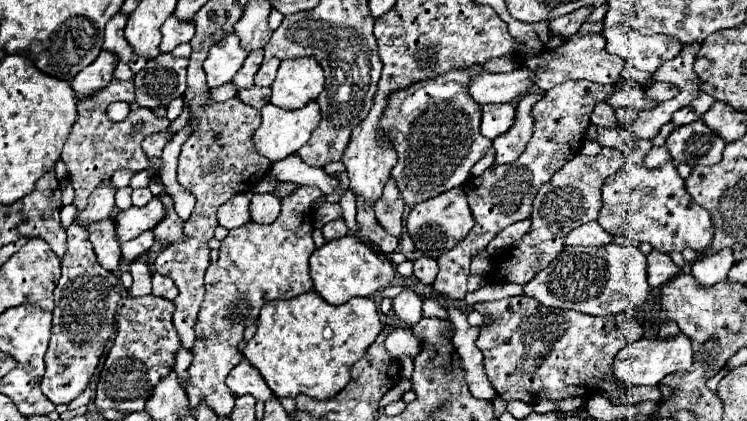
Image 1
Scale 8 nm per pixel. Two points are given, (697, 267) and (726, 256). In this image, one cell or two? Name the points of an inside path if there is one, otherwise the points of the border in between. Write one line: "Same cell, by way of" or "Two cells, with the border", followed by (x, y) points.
Same cell, by way of (714, 272)

